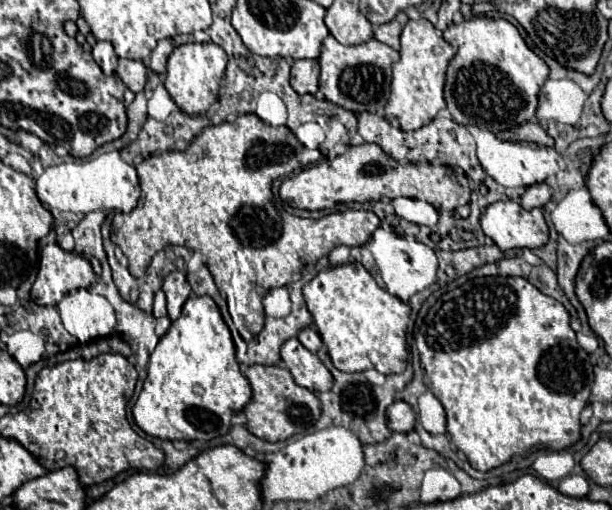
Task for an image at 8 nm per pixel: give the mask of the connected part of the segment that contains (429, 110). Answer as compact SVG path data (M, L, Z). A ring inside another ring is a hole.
M408 22L400 36L400 60L392 66L392 94L386 104L386 120L404 132L418 130L432 122L436 114L446 108L444 102L444 78L446 68L456 50L438 34L438 30L428 22Z

